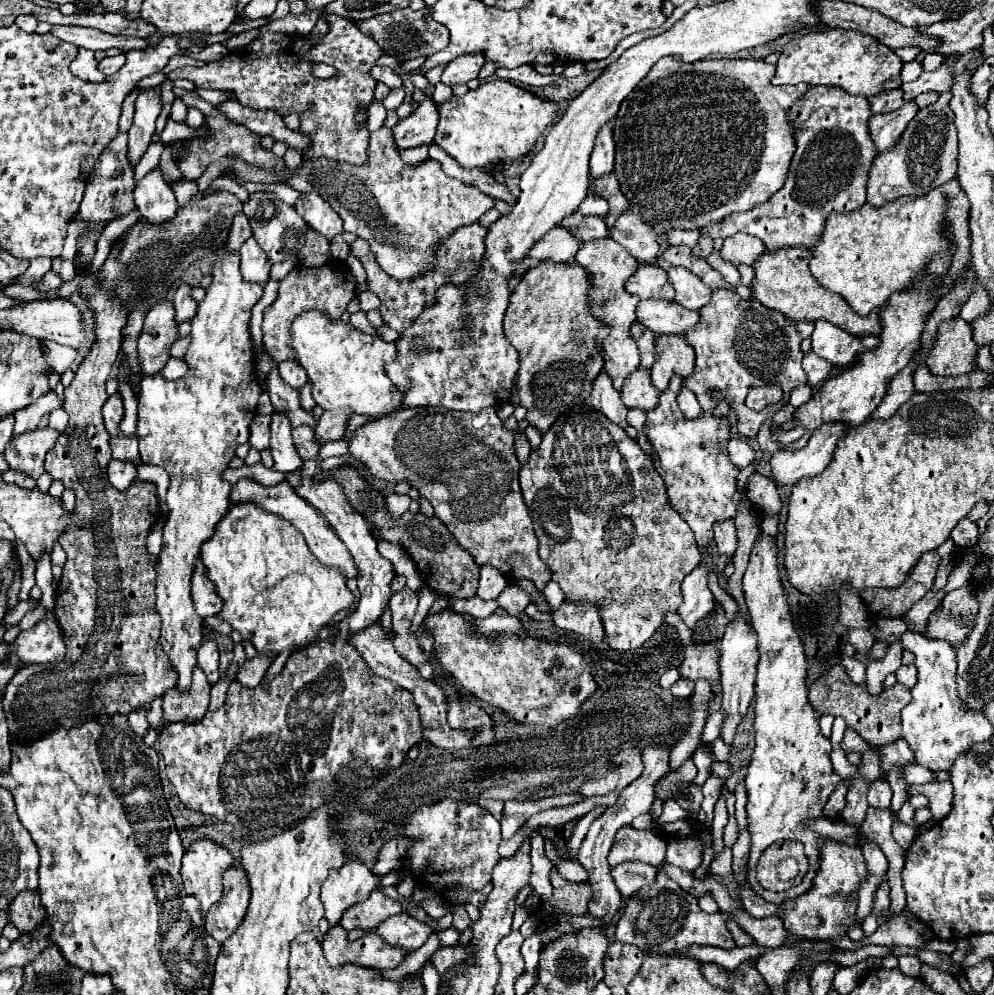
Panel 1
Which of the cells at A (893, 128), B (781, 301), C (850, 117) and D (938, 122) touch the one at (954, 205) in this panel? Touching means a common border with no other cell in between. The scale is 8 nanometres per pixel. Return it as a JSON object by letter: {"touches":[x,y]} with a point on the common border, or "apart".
{"A":"apart","B":{"touches":[833,291]},"C":{"touches":[827,217]},"D":{"touches":[923,195]}}

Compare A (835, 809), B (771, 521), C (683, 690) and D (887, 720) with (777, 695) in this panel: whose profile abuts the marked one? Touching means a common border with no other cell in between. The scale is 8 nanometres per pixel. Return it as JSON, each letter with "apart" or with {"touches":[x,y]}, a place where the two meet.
{"A":{"touches":[829,795]},"B":{"touches":[768,535]},"C":"apart","D":{"touches":[811,704]}}

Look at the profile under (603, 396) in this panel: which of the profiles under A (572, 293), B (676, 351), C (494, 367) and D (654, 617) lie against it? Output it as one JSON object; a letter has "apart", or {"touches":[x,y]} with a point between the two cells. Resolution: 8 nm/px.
{"A":{"touches":[591,386]},"B":"apart","C":"apart","D":{"touches":[605,416]}}

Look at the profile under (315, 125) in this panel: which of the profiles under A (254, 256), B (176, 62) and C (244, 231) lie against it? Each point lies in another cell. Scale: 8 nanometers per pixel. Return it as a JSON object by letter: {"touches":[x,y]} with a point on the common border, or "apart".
{"A":"apart","B":{"touches":[186,67]},"C":"apart"}

